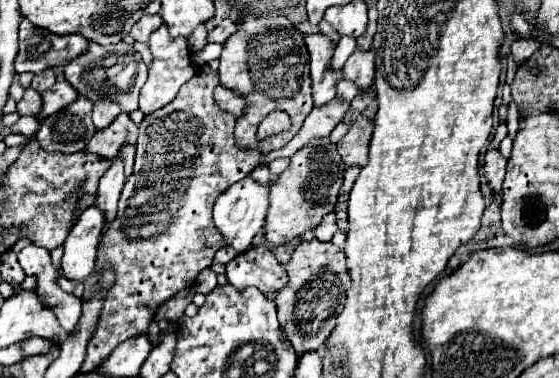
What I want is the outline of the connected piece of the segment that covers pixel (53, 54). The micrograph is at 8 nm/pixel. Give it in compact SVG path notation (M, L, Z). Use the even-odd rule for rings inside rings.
M26 18L20 22L20 50L16 56L16 72L40 74L48 68L58 68L84 54L88 40L80 34L56 36L48 30L32 26Z

